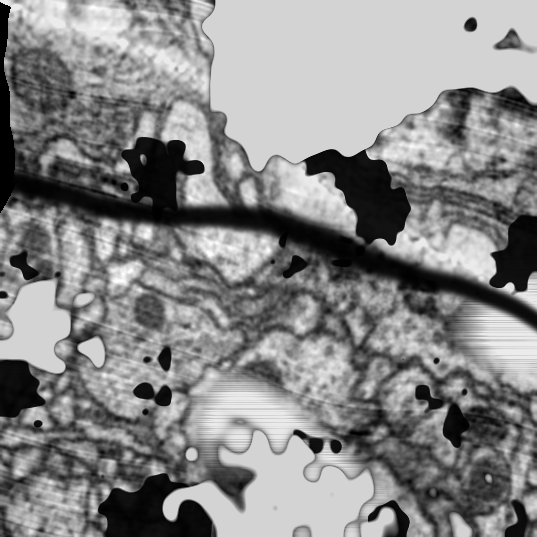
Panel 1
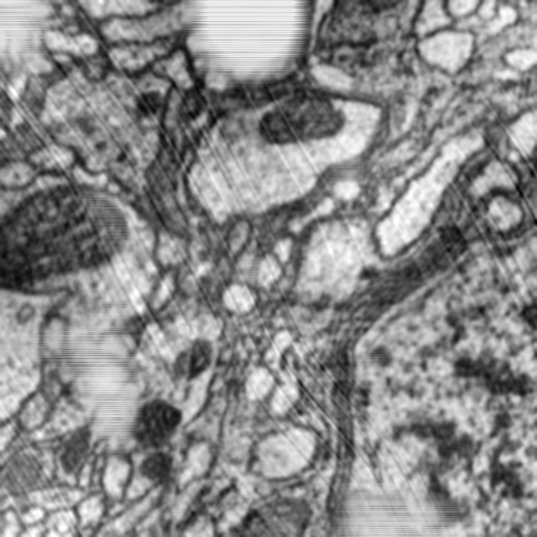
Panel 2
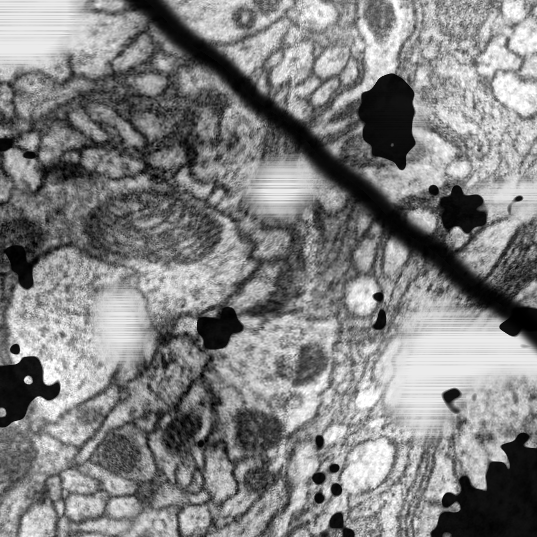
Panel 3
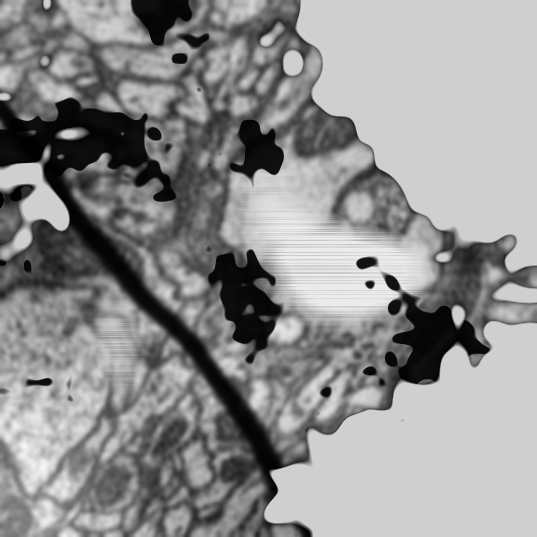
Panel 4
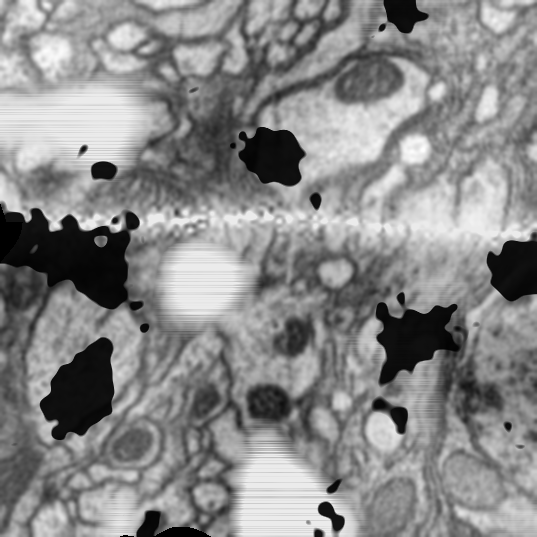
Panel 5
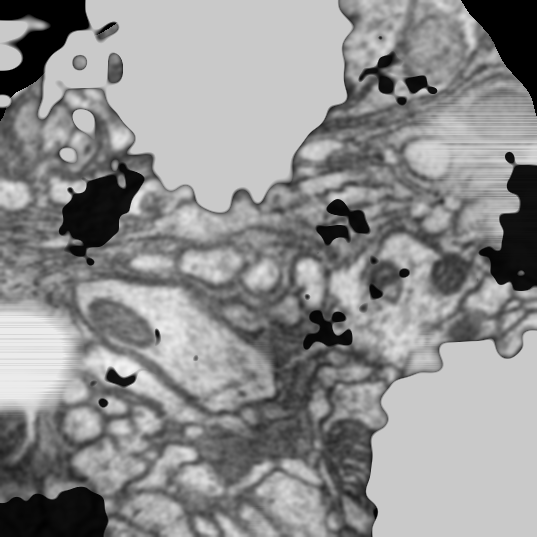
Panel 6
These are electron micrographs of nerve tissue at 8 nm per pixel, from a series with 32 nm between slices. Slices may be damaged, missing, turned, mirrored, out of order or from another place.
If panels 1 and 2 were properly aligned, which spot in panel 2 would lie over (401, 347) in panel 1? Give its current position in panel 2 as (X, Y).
(143, 362)

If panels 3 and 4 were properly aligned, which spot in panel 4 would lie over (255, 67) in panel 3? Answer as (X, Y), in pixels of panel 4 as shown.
(181, 71)

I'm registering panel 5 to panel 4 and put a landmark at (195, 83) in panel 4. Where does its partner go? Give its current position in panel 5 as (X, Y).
(239, 35)

